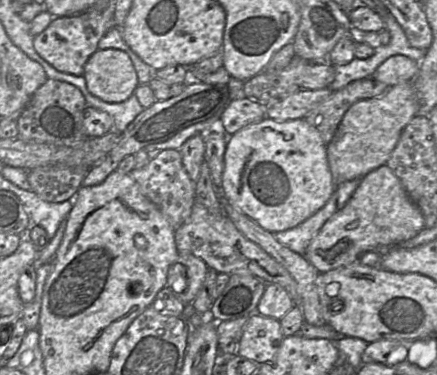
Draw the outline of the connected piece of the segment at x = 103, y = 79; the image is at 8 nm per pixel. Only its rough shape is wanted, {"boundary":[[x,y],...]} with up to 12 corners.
{"boundary":[[97,50],[82,76],[107,103],[124,102],[139,85],[131,59]]}

